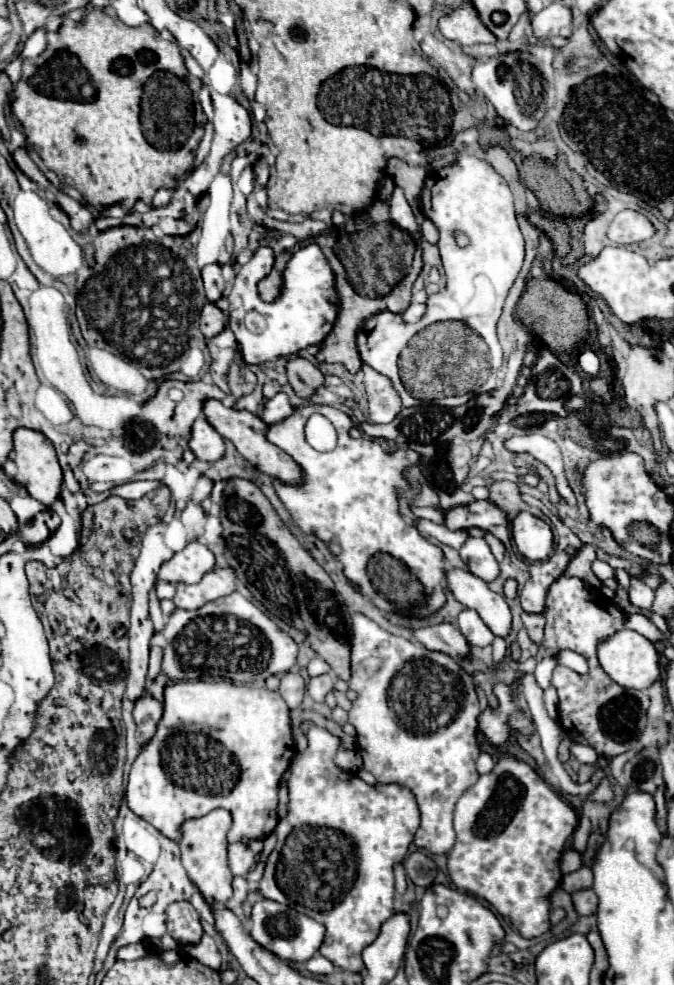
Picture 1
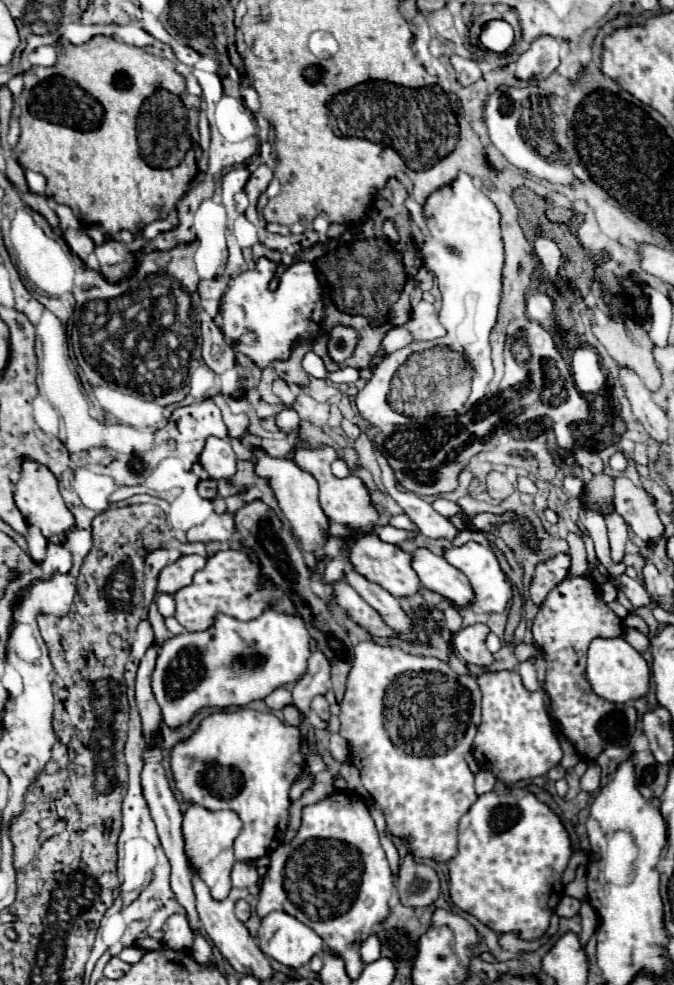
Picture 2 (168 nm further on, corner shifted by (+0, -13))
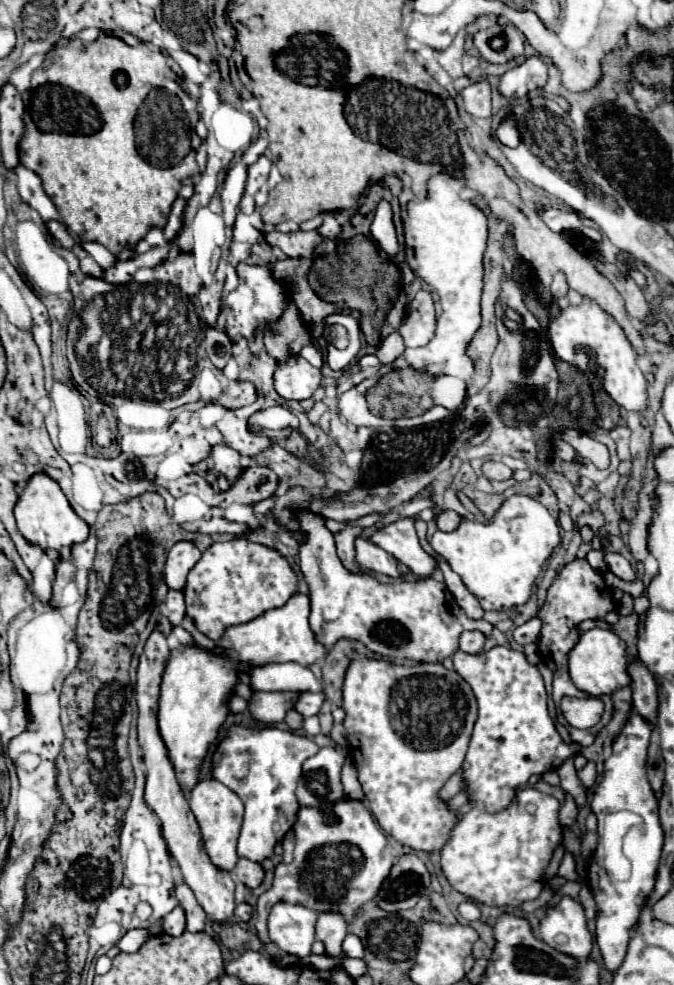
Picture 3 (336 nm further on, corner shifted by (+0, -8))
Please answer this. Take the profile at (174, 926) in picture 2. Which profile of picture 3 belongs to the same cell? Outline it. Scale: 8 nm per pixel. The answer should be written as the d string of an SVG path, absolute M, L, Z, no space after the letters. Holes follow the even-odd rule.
M176 906L170 914L166 914L162 918L162 928L166 934L170 936L180 936L186 930L186 918L184 918L184 910L180 906Z

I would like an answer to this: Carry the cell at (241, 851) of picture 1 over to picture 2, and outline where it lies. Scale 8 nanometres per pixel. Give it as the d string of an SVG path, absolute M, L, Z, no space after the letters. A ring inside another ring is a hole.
M236 861L232 867L232 885L234 887L254 887L258 883L258 873L252 863Z

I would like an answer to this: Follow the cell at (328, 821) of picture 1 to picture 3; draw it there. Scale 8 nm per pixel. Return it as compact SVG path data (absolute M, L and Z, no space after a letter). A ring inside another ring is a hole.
M346 798L336 802L334 814L340 818L340 824L326 826L322 810L318 808L298 810L298 820L294 824L294 834L296 834L294 862L278 864L272 888L258 898L256 930L266 954L272 960L282 958L282 952L278 950L276 944L272 944L272 940L268 940L266 934L266 918L276 902L288 900L304 904L316 912L334 910L344 914L345 920L351 922L358 908L376 896L380 884L384 882L384 878L392 868L394 858L390 852L390 844L382 828L378 828L378 822L374 822L372 814L364 808L360 800Z

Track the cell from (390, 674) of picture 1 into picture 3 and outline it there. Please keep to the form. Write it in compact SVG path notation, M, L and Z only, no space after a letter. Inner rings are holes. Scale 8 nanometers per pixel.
M374 658L364 662L354 660L344 680L342 708L346 712L344 728L348 732L348 750L358 768L358 780L364 796L368 798L370 812L382 830L414 850L440 850L446 844L450 830L458 822L458 816L446 808L444 800L438 798L438 790L452 774L460 770L464 762L478 712L472 688L458 676L458 672L446 670L442 664L400 666Z

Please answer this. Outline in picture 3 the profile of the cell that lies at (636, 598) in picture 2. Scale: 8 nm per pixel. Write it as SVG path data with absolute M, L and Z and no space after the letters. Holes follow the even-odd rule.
M606 550L604 552L604 560L606 560L610 572L614 572L618 578L622 578L622 580L634 580L634 568L630 566L630 562L622 554Z

